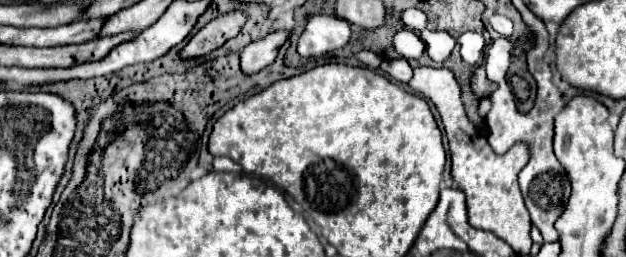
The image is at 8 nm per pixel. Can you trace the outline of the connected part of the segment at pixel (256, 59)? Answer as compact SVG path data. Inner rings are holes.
M276 30L276 32L270 32L266 36L250 42L240 54L242 70L246 74L254 74L254 72L260 72L262 68L266 68L268 64L272 64L278 54L278 48L288 40L288 36L290 36L290 32Z

